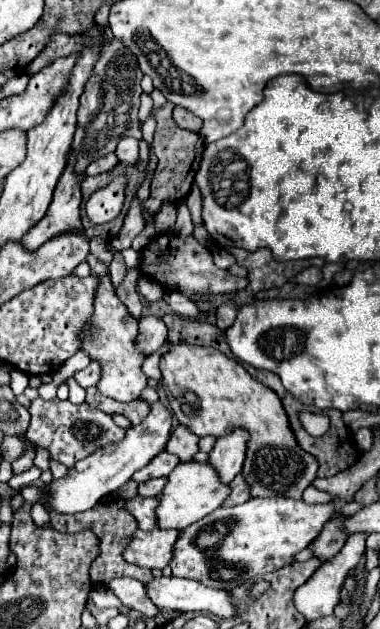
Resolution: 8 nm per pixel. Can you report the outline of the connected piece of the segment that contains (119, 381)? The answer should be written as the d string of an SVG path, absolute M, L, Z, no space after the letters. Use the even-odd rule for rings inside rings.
M107 274L101 276L101 284L99 284L99 290L95 296L95 314L93 314L91 322L87 324L89 328L81 336L81 340L83 340L81 348L91 358L97 358L101 362L103 374L101 374L101 380L97 384L101 394L105 394L113 400L119 400L119 402L139 400L141 392L147 388L147 376L141 370L145 354L141 354L141 350L135 348L135 340L139 334L137 324L139 322L129 314L125 304L117 298L109 276Z

